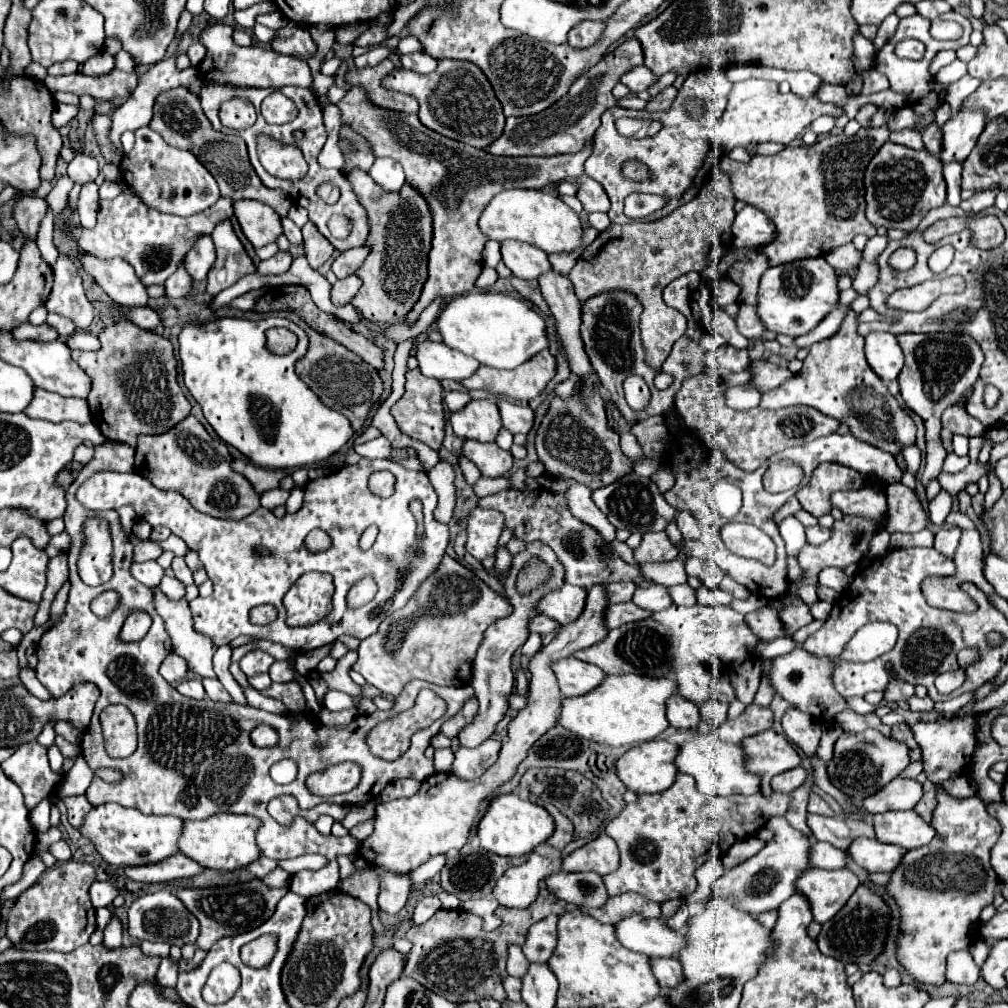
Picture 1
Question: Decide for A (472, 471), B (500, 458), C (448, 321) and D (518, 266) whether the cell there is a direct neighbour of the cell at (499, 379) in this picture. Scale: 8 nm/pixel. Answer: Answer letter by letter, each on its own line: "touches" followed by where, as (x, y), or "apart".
A: apart
B: apart
C: touches (516, 366)
D: apart

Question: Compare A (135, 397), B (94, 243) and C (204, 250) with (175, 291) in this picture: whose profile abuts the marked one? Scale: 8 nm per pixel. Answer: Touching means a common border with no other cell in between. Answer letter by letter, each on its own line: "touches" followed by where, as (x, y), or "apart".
A: apart
B: touches (172, 274)
C: touches (187, 272)

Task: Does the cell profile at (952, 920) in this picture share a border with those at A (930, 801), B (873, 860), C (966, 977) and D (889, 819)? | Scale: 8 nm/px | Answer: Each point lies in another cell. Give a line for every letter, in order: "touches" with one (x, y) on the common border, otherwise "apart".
A: touches (935, 807)
B: touches (898, 864)
C: touches (947, 957)
D: touches (924, 844)

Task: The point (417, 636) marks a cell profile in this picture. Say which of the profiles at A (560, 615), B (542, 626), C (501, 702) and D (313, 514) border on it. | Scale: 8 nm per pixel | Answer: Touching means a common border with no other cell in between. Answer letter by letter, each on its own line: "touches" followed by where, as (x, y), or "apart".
A: apart
B: apart
C: touches (483, 637)
D: touches (407, 601)

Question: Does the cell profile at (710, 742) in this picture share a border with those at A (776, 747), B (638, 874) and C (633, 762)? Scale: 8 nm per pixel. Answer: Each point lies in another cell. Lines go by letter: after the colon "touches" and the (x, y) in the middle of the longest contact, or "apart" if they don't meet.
A: touches (744, 762)
B: touches (690, 775)
C: touches (674, 760)

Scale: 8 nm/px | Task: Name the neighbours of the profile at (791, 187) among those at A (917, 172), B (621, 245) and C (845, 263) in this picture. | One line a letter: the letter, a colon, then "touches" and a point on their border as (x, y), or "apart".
A: touches (864, 187)
B: touches (730, 180)
C: touches (837, 246)

